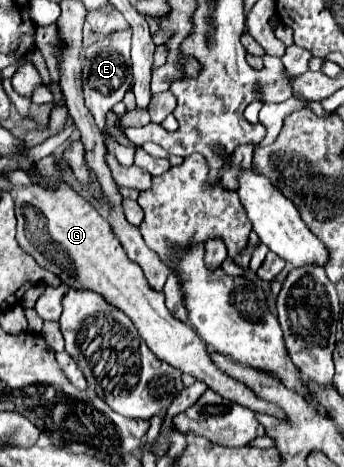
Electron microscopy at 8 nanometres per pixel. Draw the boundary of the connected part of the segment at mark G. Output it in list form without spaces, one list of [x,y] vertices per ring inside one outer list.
[[[54,182],[54,190],[44,190],[42,186],[30,186],[30,194],[16,194],[16,218],[18,218],[18,232],[16,232],[16,240],[18,244],[48,272],[52,272],[54,276],[58,276],[62,280],[62,284],[66,284],[68,288],[90,288],[92,292],[98,292],[108,304],[112,304],[114,308],[122,310],[136,326],[138,334],[144,338],[144,342],[148,344],[148,348],[164,362],[172,364],[174,368],[178,368],[184,374],[194,376],[196,380],[204,382],[212,392],[224,396],[230,402],[236,402],[240,406],[246,406],[254,412],[262,412],[262,414],[270,414],[278,420],[284,420],[286,414],[282,412],[282,408],[278,408],[276,404],[270,404],[266,400],[260,400],[244,382],[230,378],[226,372],[222,372],[208,356],[206,344],[202,344],[200,336],[184,322],[176,320],[168,308],[164,306],[164,294],[152,290],[146,284],[146,278],[142,274],[142,270],[138,268],[138,264],[134,264],[132,260],[128,260],[120,240],[114,236],[108,220],[98,214],[90,202],[86,202],[78,192],[74,192],[70,186],[66,186],[64,182]]]

